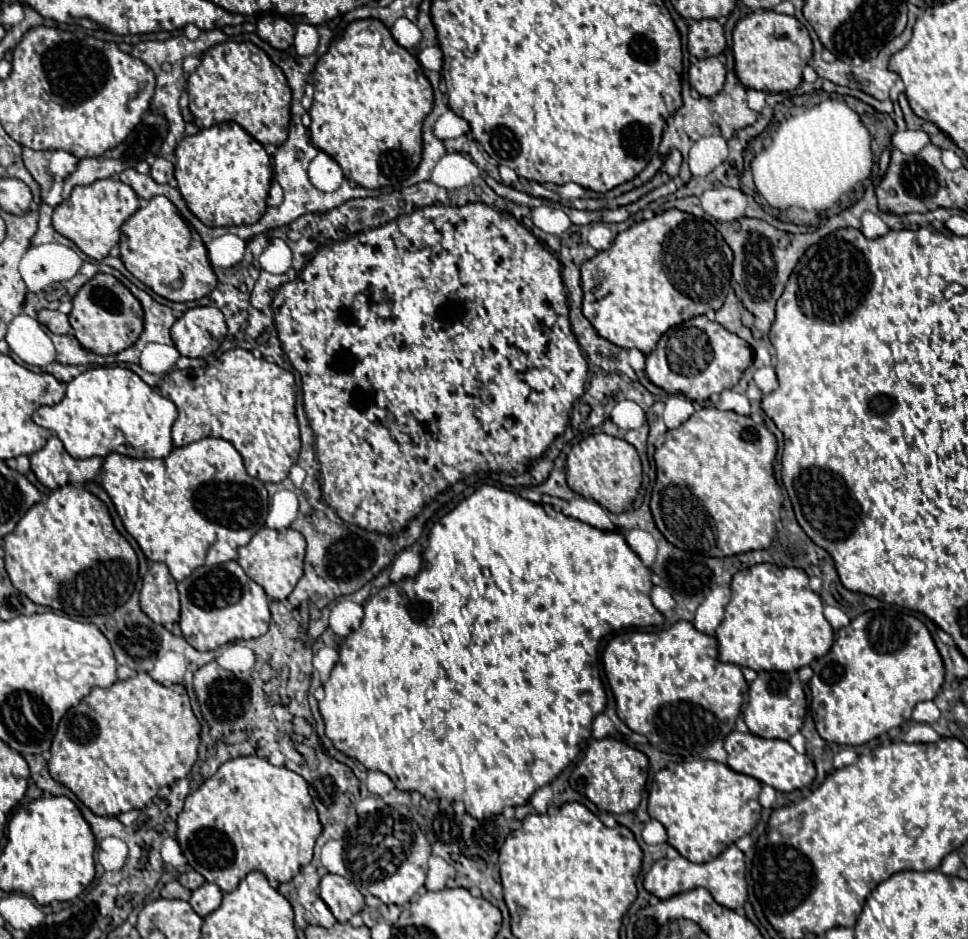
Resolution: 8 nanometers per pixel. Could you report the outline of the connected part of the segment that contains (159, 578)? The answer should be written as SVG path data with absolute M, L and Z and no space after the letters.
M150 564L140 592L140 606L158 624L172 624L180 620L178 590L166 564Z

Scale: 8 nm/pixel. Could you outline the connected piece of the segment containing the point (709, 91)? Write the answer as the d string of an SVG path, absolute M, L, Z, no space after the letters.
M718 58L696 60L690 66L690 84L700 96L716 96L726 80L726 68Z

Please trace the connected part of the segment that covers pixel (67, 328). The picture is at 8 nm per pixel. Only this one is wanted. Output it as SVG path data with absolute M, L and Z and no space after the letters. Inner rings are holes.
M40 310L38 322L46 326L52 334L72 334L72 326L68 322L68 316L58 310Z

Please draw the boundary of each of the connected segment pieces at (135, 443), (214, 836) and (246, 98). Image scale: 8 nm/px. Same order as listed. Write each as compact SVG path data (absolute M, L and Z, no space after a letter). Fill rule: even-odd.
M100 366L94 370L86 370L76 376L68 388L66 396L56 406L42 406L34 412L34 422L54 436L58 436L74 458L92 458L92 456L108 456L112 452L126 454L132 458L166 458L172 450L172 424L178 416L178 410L172 400L160 396L154 388L150 388L138 374L122 366Z
M240 756L224 762L196 792L186 798L184 810L178 816L178 844L188 864L208 882L232 892L238 882L252 870L264 872L270 886L292 880L302 866L312 860L312 848L322 832L316 806L308 792L308 782L284 766L272 766L260 756Z
M222 42L212 46L202 64L188 78L190 112L198 128L220 122L238 122L260 144L280 146L288 136L292 92L284 72L252 42Z

